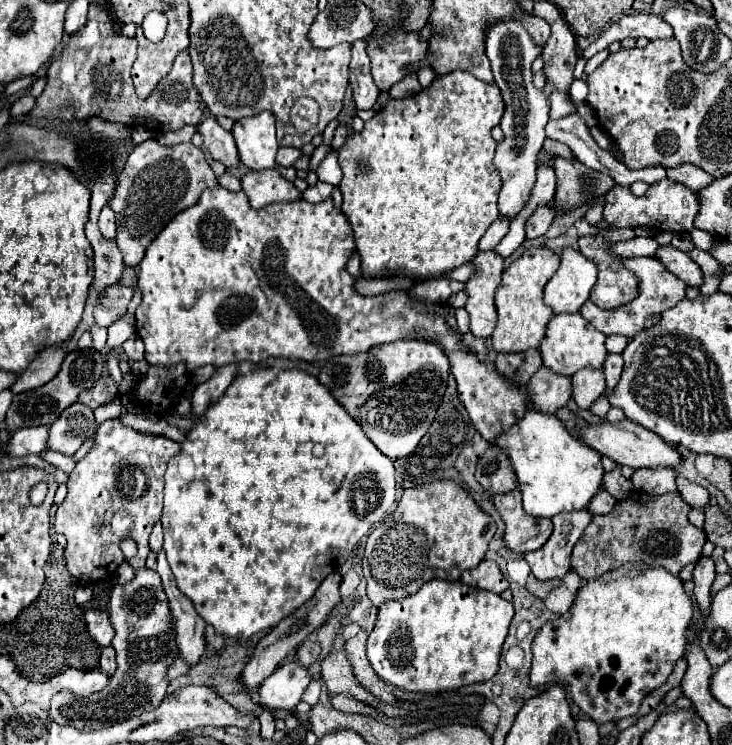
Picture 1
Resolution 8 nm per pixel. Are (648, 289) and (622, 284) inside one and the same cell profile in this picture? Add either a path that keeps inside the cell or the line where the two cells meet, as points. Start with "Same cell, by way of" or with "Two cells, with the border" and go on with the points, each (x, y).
Two cells, with the border (590, 300), (599, 308), (612, 310), (631, 303), (636, 298), (638, 279), (636, 279), (632, 271), (626, 269), (622, 263), (623, 259)

